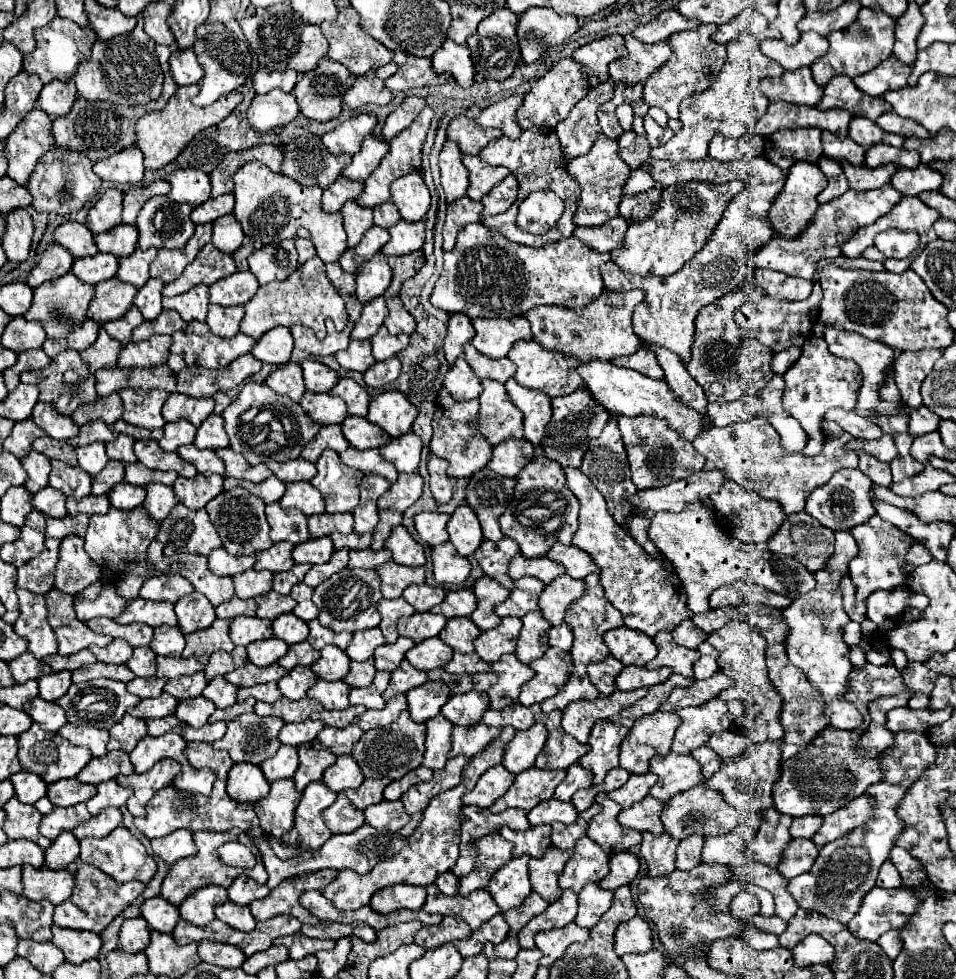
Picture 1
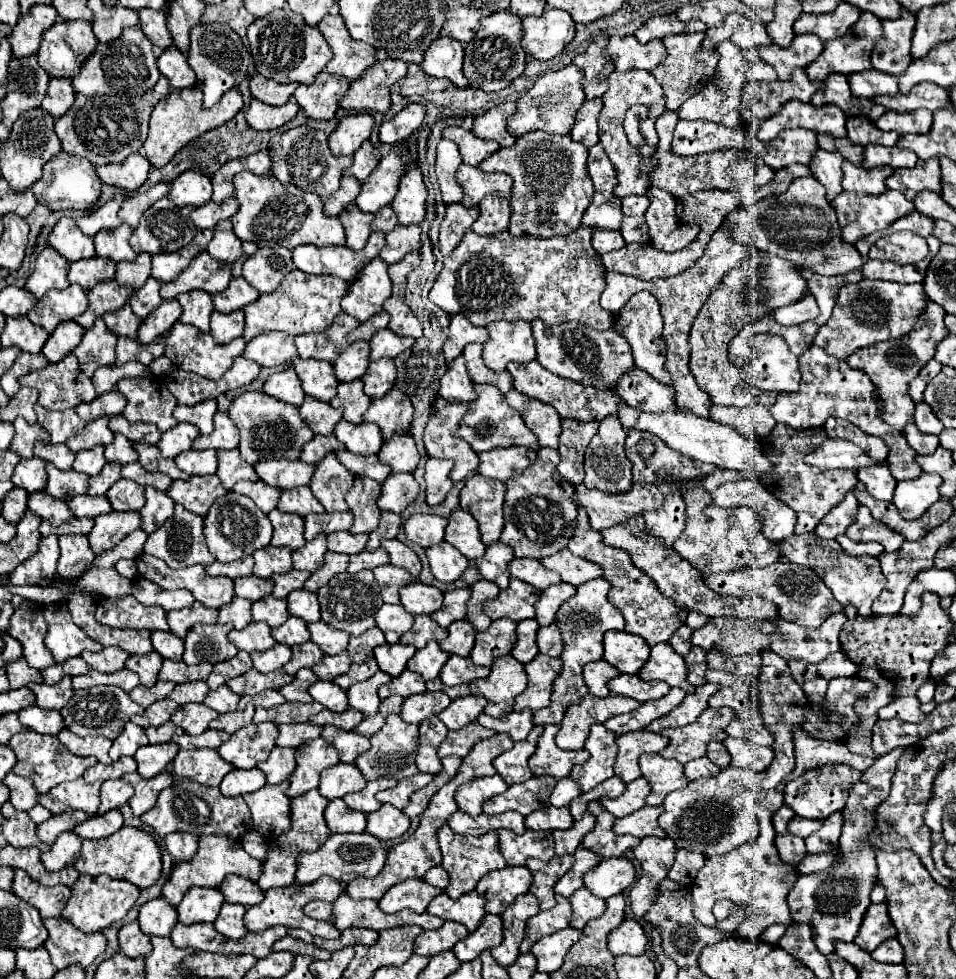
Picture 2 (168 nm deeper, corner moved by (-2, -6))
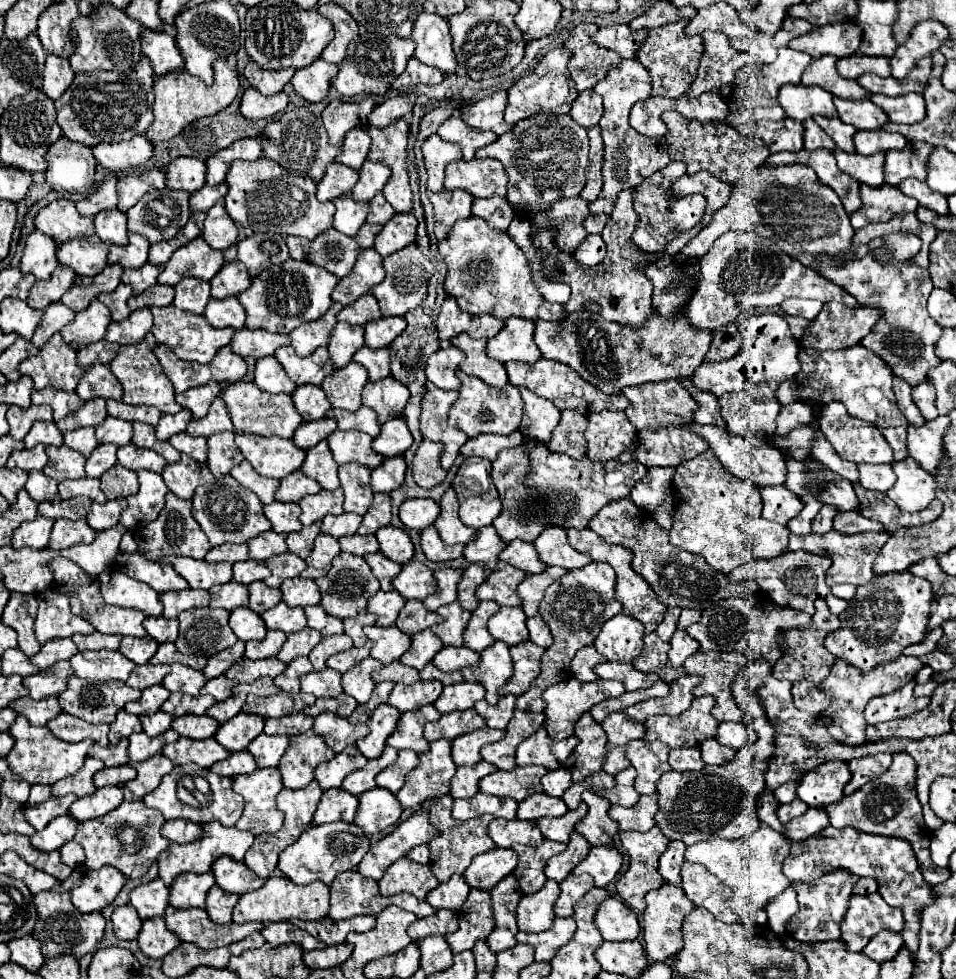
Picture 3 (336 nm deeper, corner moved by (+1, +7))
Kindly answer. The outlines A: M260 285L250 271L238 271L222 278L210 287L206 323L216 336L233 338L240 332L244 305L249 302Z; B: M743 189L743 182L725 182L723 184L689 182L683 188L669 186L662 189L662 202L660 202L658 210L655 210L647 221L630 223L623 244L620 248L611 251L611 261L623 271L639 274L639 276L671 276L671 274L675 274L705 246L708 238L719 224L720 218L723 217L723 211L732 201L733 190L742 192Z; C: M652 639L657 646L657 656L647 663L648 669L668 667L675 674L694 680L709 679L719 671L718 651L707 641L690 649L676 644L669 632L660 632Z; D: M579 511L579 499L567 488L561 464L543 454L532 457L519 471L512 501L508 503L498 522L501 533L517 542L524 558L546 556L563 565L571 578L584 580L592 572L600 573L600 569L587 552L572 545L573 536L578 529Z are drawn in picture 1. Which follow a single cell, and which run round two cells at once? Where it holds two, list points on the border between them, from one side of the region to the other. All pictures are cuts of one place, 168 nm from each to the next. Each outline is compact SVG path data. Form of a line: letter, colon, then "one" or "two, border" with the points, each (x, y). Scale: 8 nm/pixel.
A: two, border (210, 303), (227, 305), (243, 305)
B: one
C: two, border (697, 649), (699, 656), (693, 663), (694, 678)
D: two, border (571, 545), (564, 545), (557, 541), (546, 552), (546, 555)

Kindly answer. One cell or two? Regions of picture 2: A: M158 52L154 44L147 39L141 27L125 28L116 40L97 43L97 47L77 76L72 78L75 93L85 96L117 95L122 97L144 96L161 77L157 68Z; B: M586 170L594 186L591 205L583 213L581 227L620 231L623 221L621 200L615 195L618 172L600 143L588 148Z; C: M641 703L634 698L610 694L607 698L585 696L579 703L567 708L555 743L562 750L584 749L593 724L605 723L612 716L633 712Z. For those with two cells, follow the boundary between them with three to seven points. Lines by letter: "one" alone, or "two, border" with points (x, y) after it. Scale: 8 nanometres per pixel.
A: one
B: one
C: one

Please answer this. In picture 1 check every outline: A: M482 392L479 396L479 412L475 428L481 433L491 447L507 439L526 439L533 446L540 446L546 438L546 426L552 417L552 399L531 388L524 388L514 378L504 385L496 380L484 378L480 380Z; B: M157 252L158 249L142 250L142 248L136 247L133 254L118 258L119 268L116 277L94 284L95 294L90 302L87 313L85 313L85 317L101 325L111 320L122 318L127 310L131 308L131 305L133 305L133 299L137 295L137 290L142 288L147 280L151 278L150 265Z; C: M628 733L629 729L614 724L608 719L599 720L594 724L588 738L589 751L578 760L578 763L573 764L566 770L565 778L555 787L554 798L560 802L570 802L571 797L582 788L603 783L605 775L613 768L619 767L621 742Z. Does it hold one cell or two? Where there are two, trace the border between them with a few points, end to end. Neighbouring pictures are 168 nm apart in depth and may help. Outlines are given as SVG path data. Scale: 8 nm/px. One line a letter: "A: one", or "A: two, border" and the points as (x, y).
A: two, border (504, 384), (508, 397), (522, 414), (524, 438)
B: two, border (115, 277), (122, 281), (127, 281), (138, 288)
C: two, border (578, 762), (591, 773), (593, 784)

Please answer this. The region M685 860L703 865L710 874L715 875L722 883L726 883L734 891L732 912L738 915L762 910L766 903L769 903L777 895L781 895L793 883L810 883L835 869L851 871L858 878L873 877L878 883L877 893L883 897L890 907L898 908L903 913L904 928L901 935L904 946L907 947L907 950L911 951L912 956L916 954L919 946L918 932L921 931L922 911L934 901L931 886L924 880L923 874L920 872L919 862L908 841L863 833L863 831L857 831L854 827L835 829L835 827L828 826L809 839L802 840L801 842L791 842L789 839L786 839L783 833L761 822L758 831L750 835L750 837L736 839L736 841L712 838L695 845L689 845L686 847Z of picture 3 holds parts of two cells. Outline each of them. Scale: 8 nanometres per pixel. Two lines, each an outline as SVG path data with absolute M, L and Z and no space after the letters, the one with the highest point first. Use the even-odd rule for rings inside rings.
M761 822L758 831L750 837L736 841L712 838L689 845L686 847L685 860L703 865L710 874L726 883L734 891L732 912L742 915L764 909L766 903L792 885L783 872L784 859L790 853L790 847L791 841L783 833Z
M828 826L809 839L791 842L790 853L783 863L784 875L791 884L810 883L835 869L851 871L858 878L873 877L877 881L877 893L890 907L898 908L903 913L903 943L914 956L919 946L922 911L934 901L934 895L930 884L920 872L919 862L910 843L905 839L863 833L854 827L835 829Z

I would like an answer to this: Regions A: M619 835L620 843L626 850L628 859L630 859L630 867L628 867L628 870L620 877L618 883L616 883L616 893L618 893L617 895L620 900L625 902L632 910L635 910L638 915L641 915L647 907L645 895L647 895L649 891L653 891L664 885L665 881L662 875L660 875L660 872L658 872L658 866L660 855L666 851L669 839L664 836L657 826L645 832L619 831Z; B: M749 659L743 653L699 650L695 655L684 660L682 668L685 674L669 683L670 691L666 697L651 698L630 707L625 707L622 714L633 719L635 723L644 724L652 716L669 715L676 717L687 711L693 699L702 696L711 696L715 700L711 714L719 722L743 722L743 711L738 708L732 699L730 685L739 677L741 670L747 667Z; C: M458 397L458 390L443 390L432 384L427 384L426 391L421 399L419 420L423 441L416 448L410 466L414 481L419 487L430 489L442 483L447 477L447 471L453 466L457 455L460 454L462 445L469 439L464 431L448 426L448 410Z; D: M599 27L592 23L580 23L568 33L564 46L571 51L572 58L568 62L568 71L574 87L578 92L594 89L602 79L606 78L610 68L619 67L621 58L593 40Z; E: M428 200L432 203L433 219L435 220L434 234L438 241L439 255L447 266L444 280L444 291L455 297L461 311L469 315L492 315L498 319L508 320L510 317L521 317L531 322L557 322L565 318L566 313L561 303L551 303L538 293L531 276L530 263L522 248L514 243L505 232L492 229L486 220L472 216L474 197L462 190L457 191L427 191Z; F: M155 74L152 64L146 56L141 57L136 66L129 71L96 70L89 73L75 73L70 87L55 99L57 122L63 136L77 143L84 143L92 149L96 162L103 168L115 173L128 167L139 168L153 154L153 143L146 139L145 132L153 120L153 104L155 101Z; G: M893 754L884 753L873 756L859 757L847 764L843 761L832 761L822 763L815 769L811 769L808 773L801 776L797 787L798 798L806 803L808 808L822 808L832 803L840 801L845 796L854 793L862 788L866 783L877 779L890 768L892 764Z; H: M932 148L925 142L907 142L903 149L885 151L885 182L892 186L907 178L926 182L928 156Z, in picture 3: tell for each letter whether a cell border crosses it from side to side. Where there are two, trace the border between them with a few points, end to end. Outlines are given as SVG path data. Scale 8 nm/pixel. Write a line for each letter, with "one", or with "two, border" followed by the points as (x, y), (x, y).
A: one
B: two, border (685, 674), (694, 674), (700, 678), (692, 690), (692, 694), (695, 697)
C: two, border (423, 438), (437, 441), (442, 446), (439, 462), (447, 470)
D: one
E: two, border (471, 216), (458, 220), (448, 231), (448, 236), (438, 242)
F: two, border (144, 134), (138, 133), (128, 139), (117, 142), (100, 141), (90, 147)
G: two, border (847, 764), (850, 777), (843, 789), (845, 795)
H: one

